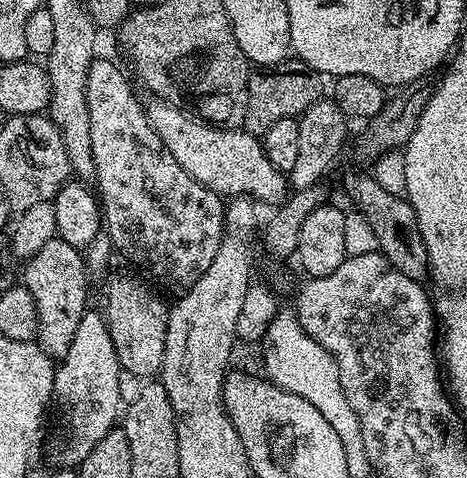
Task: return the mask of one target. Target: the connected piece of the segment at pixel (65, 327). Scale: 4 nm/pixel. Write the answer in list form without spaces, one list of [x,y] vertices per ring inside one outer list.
[[[59,236],[51,238],[32,258],[23,263],[22,284],[34,296],[34,304],[38,312],[38,328],[36,338],[38,344],[48,353],[48,357],[59,360],[66,356],[70,344],[74,340],[74,332],[78,332],[78,324],[82,321],[85,310],[89,309],[88,277],[90,271],[86,258],[77,247],[66,244]]]

